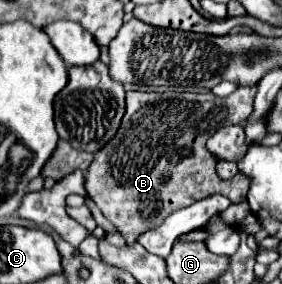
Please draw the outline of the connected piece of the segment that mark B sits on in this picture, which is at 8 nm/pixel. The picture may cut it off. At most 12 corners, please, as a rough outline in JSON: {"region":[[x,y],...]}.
{"region":[[256,87],[126,93],[86,173],[88,195],[134,245],[220,179],[206,141],[246,121]]}

